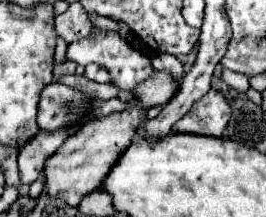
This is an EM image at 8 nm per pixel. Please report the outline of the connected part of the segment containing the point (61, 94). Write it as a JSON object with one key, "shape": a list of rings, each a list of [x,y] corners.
{"shape":[[[51,82],[41,90],[39,102],[39,128],[45,132],[55,132],[77,124],[77,114],[85,116],[85,106],[89,106],[85,94],[61,82]]]}

